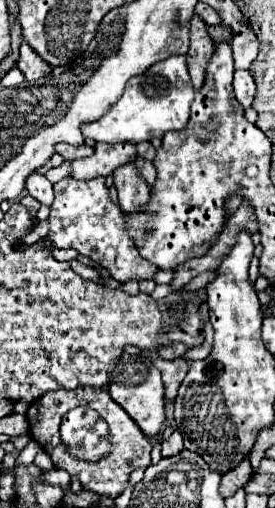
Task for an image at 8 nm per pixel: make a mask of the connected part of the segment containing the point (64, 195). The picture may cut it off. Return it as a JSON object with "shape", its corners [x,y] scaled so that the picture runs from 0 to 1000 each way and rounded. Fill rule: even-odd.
{"shape":[[[244,346],[222,358],[207,358],[193,374],[200,398],[185,402],[185,421],[171,429],[178,437],[171,469],[200,488],[265,488],[287,500],[338,508],[367,528],[396,531],[404,547],[418,547],[425,555],[556,547],[571,524],[513,508],[505,496],[491,492],[469,461],[447,453],[447,417],[425,402],[404,398],[396,370],[382,366],[375,346],[302,358]]]}

